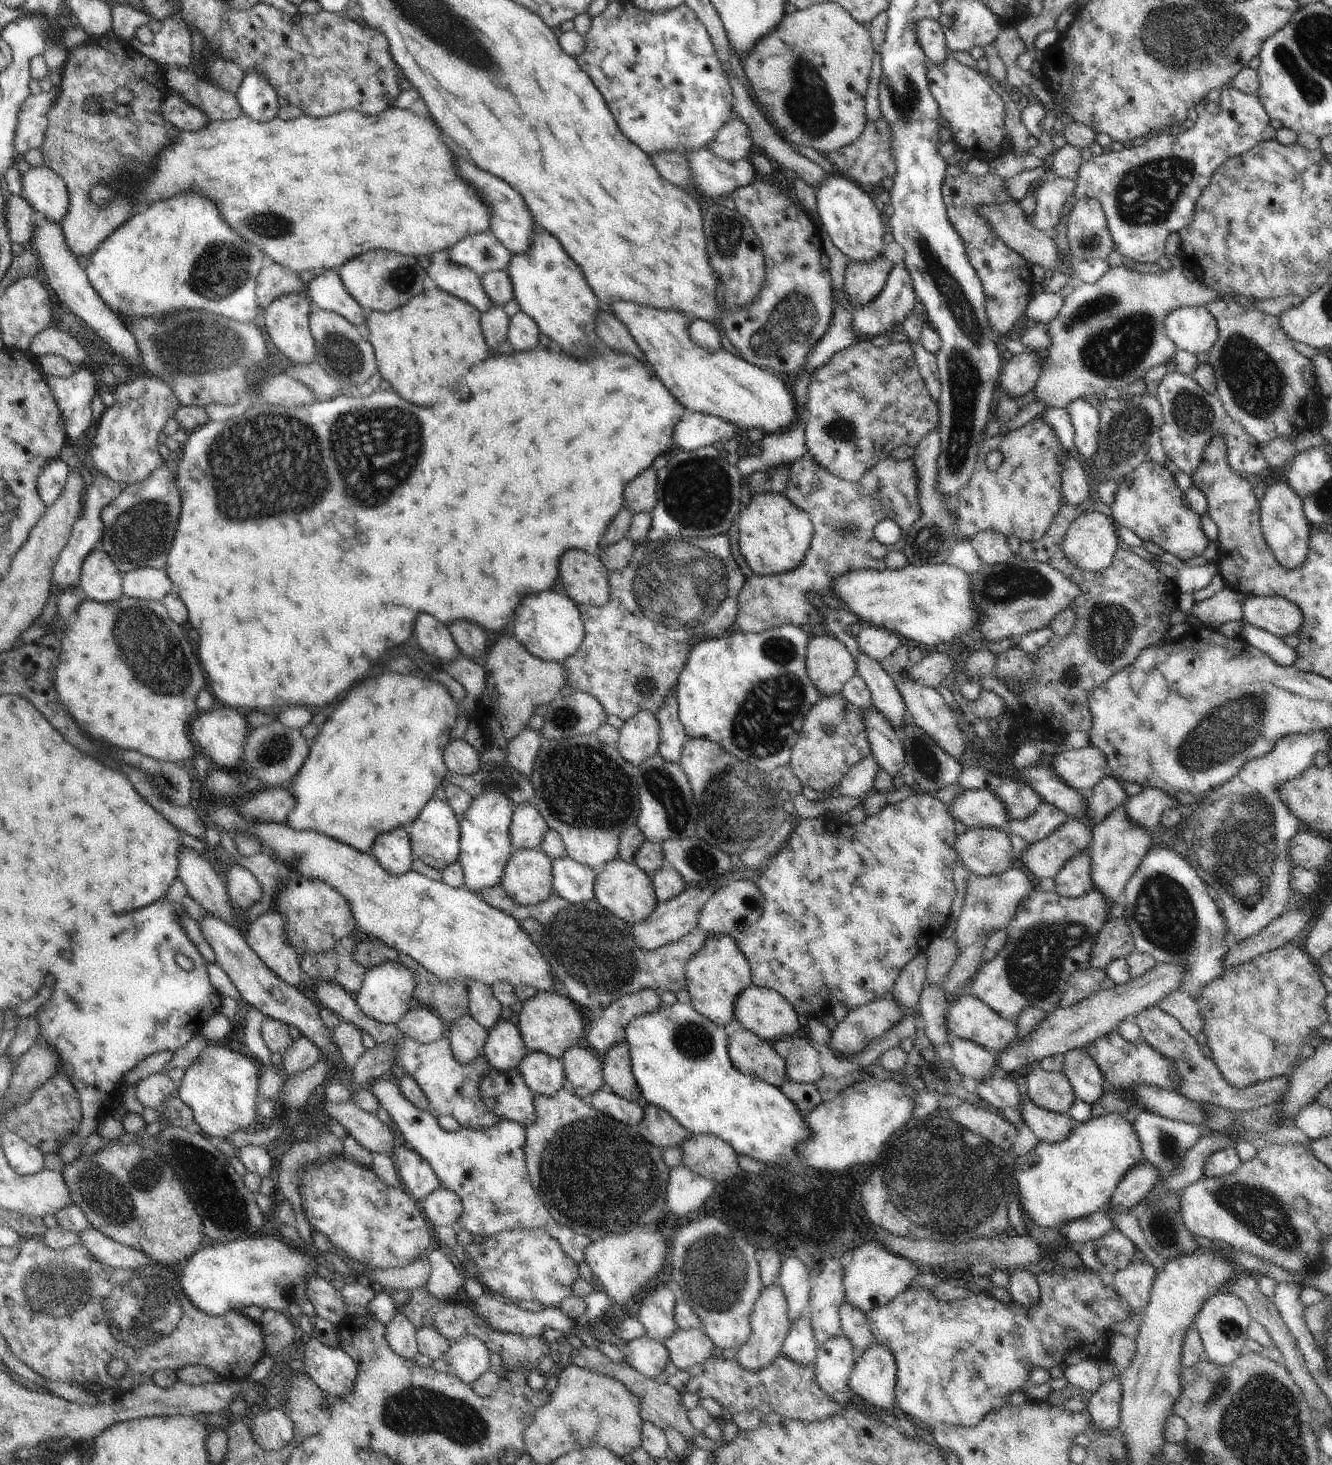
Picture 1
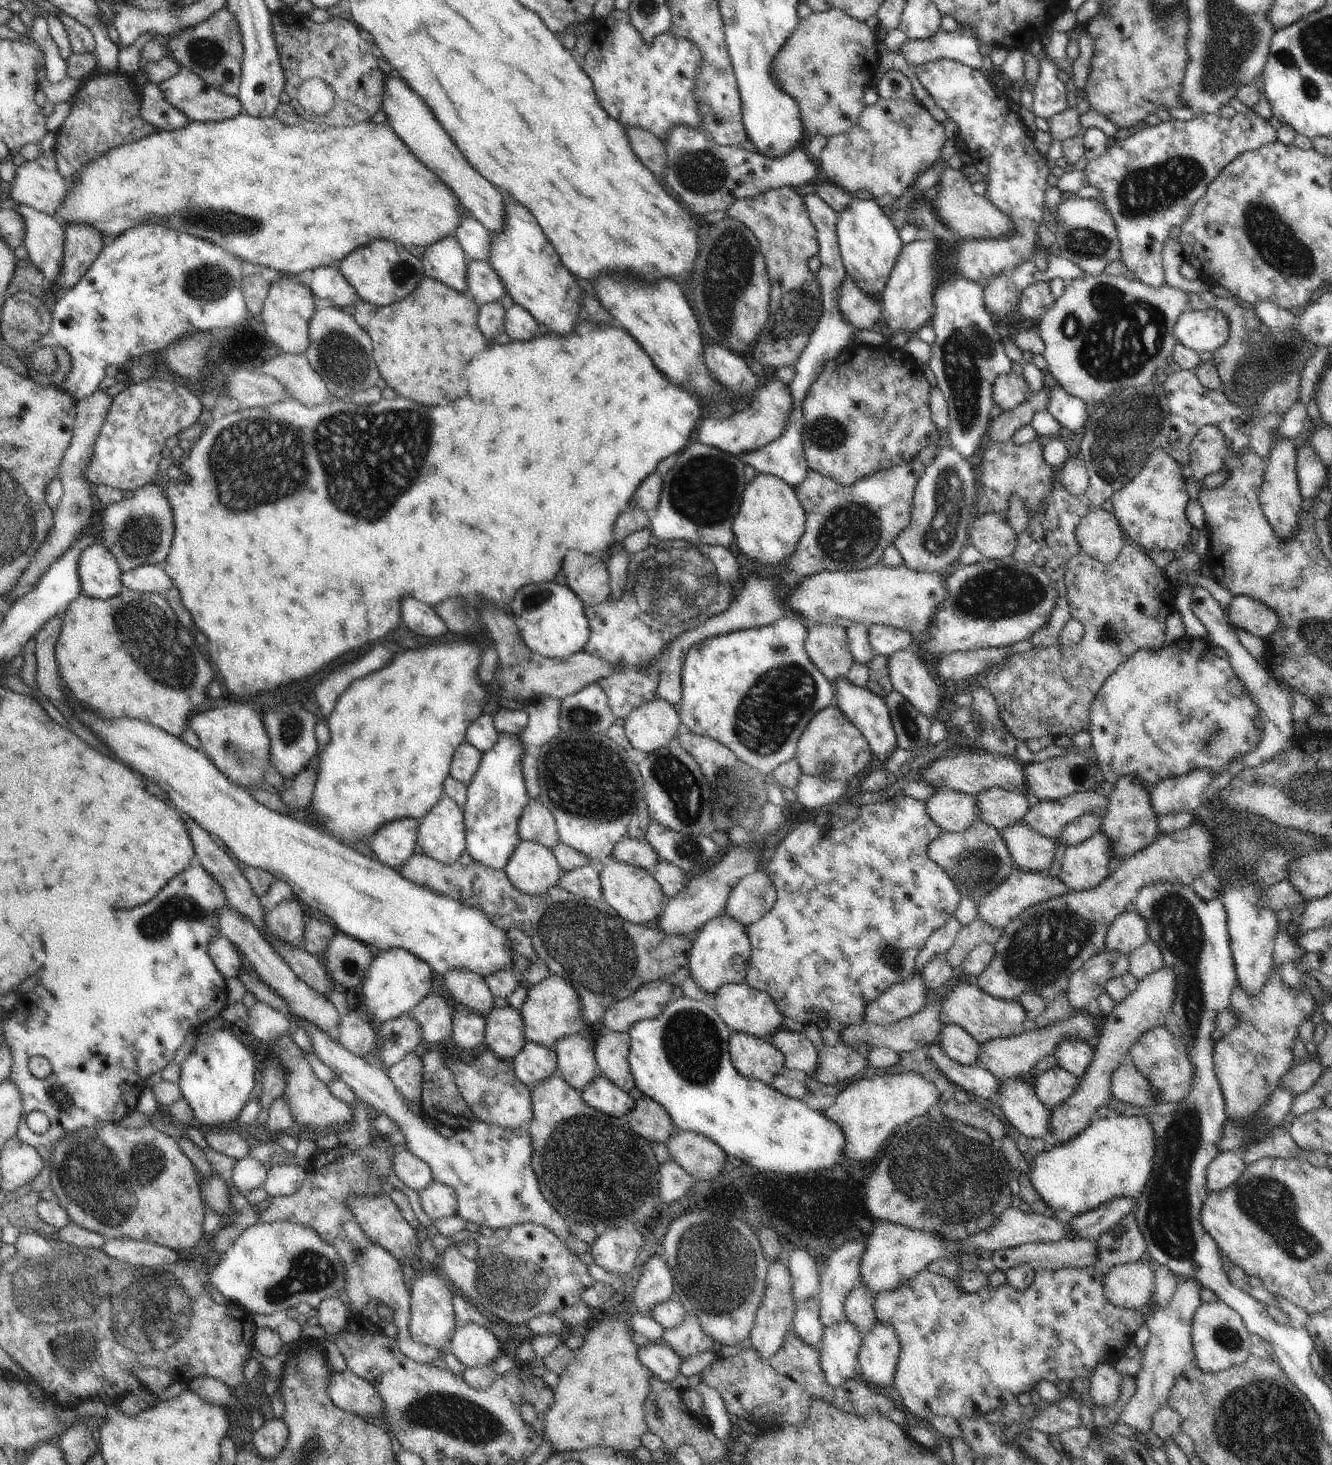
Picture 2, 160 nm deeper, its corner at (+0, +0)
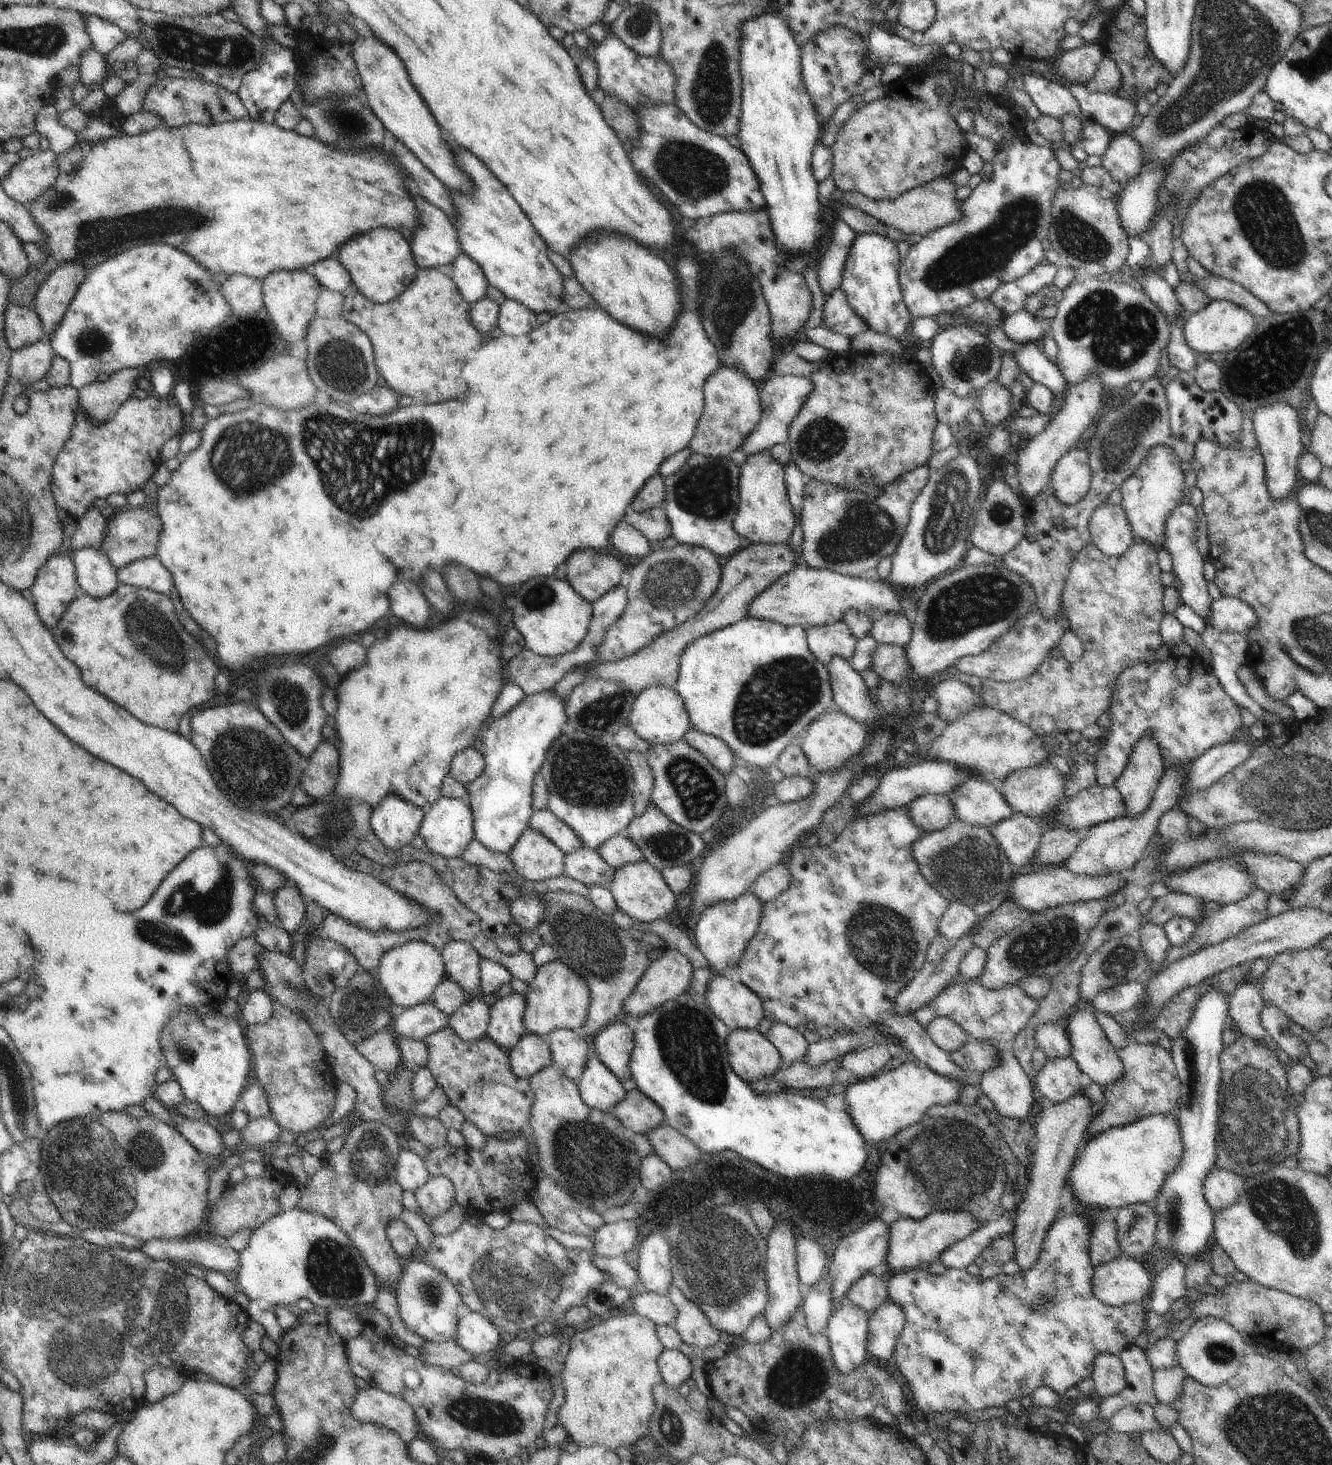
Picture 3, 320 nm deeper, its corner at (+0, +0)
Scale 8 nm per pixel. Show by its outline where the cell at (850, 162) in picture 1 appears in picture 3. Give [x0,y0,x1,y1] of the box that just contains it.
[831,51,969,200]

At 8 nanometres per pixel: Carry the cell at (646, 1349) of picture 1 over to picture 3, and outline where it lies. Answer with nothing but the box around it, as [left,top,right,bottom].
[658,1349,692,1389]

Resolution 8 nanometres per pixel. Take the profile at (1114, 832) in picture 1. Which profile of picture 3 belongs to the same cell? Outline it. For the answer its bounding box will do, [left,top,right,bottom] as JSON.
[1115,736,1164,817]

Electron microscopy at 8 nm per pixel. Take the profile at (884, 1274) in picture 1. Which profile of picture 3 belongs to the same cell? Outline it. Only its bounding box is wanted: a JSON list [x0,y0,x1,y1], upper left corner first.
[886,1212,982,1274]

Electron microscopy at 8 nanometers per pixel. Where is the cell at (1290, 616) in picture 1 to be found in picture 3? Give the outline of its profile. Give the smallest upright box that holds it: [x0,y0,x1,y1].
[1208,596,1258,633]

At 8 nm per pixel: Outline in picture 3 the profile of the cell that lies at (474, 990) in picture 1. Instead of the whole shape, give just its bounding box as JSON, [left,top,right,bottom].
[442,941,482,997]

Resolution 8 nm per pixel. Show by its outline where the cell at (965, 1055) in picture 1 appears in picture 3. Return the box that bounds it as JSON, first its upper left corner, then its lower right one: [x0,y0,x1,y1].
[925,1017,968,1053]

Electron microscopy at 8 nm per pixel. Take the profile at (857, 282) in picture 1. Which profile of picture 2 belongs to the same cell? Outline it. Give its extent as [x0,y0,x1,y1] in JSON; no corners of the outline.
[837,276,881,330]

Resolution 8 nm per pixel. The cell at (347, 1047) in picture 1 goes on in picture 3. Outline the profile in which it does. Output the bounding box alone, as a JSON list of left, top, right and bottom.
[355,1029,401,1076]

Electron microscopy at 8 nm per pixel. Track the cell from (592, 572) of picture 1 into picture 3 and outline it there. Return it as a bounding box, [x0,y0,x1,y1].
[567,550,628,602]

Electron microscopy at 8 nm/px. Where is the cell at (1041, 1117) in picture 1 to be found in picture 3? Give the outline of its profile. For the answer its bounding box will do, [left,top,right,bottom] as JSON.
[978,1050,1037,1122]

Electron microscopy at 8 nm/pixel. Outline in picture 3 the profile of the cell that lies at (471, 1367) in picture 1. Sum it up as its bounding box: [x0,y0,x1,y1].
[456,1311,505,1358]

